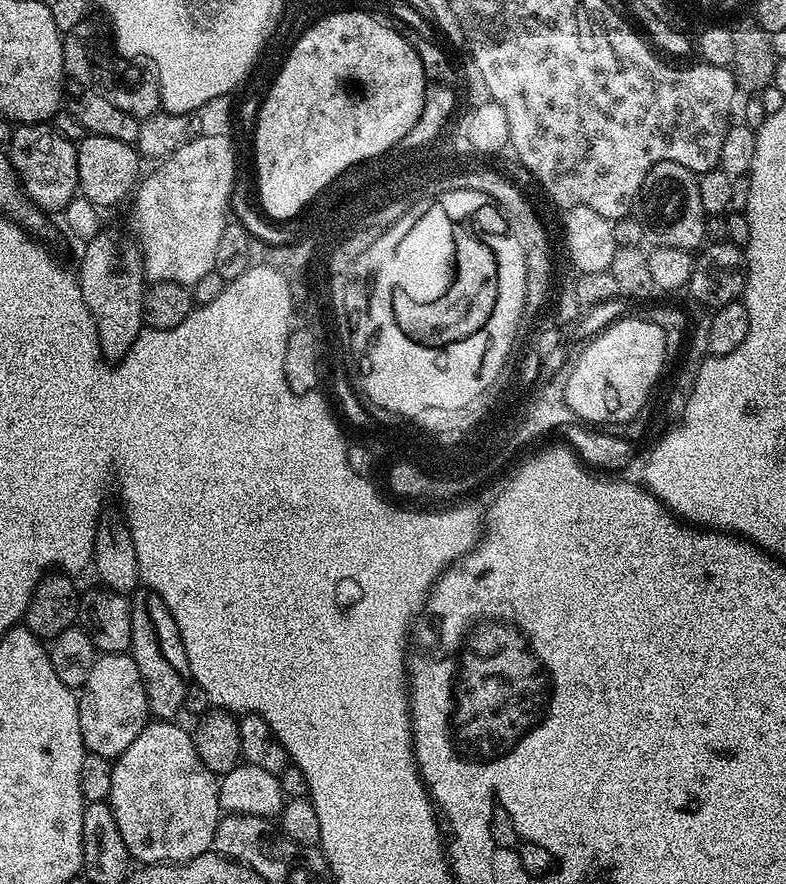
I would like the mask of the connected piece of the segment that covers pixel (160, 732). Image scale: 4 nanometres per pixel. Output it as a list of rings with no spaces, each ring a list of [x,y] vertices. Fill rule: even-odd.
[[[157,719],[155,722],[149,722],[144,725],[144,729],[138,734],[138,738],[134,738],[134,742],[130,742],[130,746],[126,746],[126,750],[120,756],[115,757],[112,766],[112,789],[108,795],[108,800],[112,805],[112,813],[118,822],[118,830],[122,830],[122,842],[126,842],[129,857],[133,861],[139,862],[141,865],[146,864],[182,864],[187,861],[198,858],[206,851],[209,851],[214,838],[214,830],[218,826],[222,809],[219,804],[219,783],[217,773],[209,770],[202,762],[202,758],[198,758],[198,750],[196,742],[191,731],[188,732],[184,728],[179,728],[179,723],[169,722],[167,720]]]

